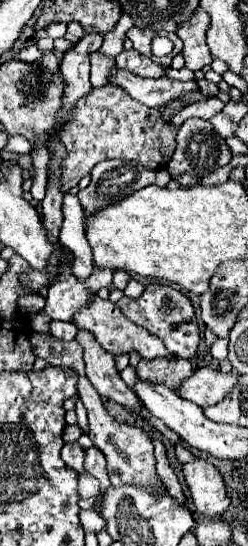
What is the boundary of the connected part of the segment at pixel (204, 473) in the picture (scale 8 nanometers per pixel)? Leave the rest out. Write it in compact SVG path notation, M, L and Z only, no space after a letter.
M193 459L183 465L185 481L191 491L195 509L207 519L219 519L231 507L231 497L227 493L221 473L203 459Z

